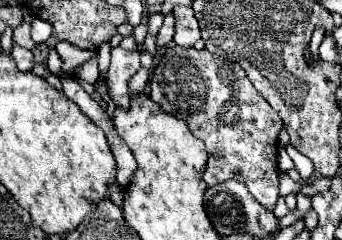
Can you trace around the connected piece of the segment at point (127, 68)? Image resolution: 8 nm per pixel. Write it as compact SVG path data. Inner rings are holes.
M113 47L111 65L107 71L109 79L109 95L123 109L129 107L129 79L139 69L139 51L125 51L121 47Z

